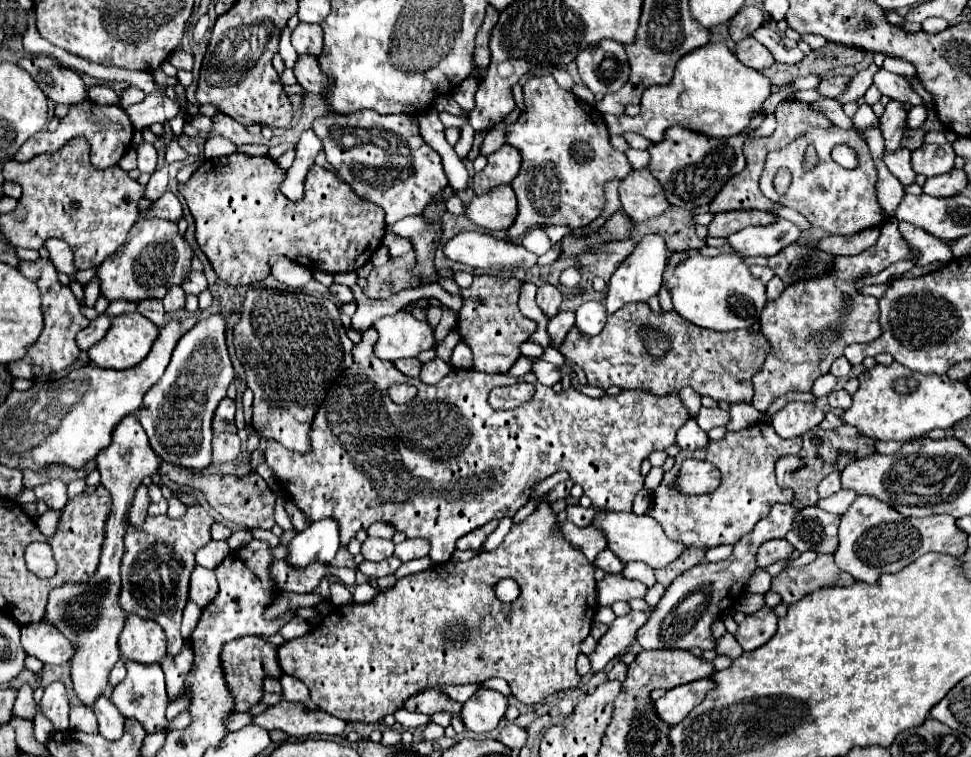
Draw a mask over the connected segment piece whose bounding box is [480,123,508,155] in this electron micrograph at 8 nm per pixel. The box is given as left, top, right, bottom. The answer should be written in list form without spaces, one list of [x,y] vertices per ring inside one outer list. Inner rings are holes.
[[[498,123],[486,137],[484,137],[484,143],[482,143],[482,155],[490,155],[494,151],[498,151],[504,143],[506,143],[506,123]]]

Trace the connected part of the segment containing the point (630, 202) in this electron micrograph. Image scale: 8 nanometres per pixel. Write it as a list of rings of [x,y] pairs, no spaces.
[[[646,167],[630,171],[620,181],[618,195],[622,209],[636,223],[658,217],[670,207],[660,181],[656,181]]]

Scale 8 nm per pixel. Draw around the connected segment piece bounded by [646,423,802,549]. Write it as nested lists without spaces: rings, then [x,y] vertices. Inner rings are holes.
[[[756,423],[742,431],[728,431],[724,439],[710,441],[702,451],[680,451],[676,463],[664,473],[658,489],[654,491],[648,515],[652,515],[672,541],[684,547],[718,547],[724,543],[736,543],[750,533],[754,525],[764,519],[774,503],[790,503],[794,499],[790,489],[782,489],[774,477],[774,465],[782,455],[792,455],[802,449],[802,439],[780,439],[770,423]],[[696,457],[710,461],[722,473],[720,487],[710,495],[682,495],[672,491],[674,477],[680,471],[684,459]]]

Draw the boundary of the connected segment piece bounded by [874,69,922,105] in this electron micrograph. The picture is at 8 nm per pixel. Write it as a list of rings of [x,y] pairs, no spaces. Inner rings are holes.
[[[880,69],[874,75],[874,85],[880,89],[882,95],[886,95],[890,99],[898,99],[908,105],[922,105],[922,97],[910,89],[910,85],[906,83],[906,79],[902,75]]]

